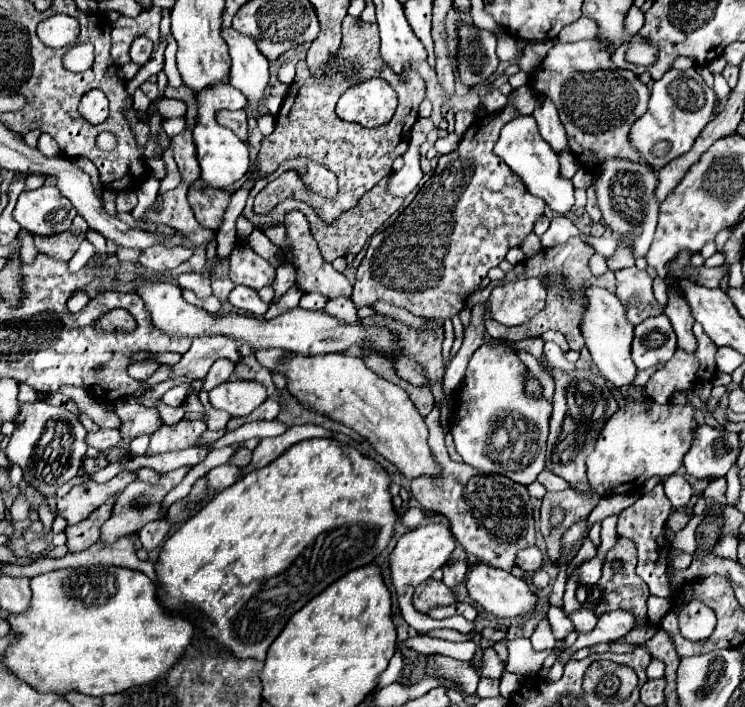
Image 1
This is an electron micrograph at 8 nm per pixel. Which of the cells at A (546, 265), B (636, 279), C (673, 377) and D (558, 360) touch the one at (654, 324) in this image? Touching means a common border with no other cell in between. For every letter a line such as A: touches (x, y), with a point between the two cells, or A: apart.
A: apart
B: touches (648, 317)
C: touches (671, 356)
D: apart

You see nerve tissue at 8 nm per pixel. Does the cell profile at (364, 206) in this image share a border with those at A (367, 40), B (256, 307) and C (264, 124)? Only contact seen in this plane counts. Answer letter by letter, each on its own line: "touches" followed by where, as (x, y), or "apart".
A: touches (347, 208)
B: apart
C: apart

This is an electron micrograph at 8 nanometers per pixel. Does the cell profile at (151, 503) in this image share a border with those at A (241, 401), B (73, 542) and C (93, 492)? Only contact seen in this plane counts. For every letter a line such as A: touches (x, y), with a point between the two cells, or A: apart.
A: apart
B: touches (106, 519)
C: touches (125, 487)

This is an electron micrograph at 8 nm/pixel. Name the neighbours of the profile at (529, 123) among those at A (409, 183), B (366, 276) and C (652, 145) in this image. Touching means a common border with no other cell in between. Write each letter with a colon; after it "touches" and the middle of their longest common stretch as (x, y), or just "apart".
A: apart
B: touches (511, 168)
C: apart

